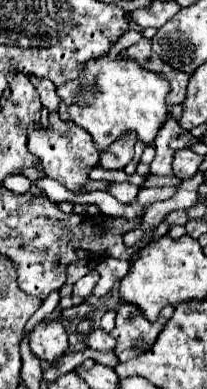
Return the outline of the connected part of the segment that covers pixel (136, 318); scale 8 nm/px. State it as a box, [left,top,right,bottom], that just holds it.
[111,303,175,361]

